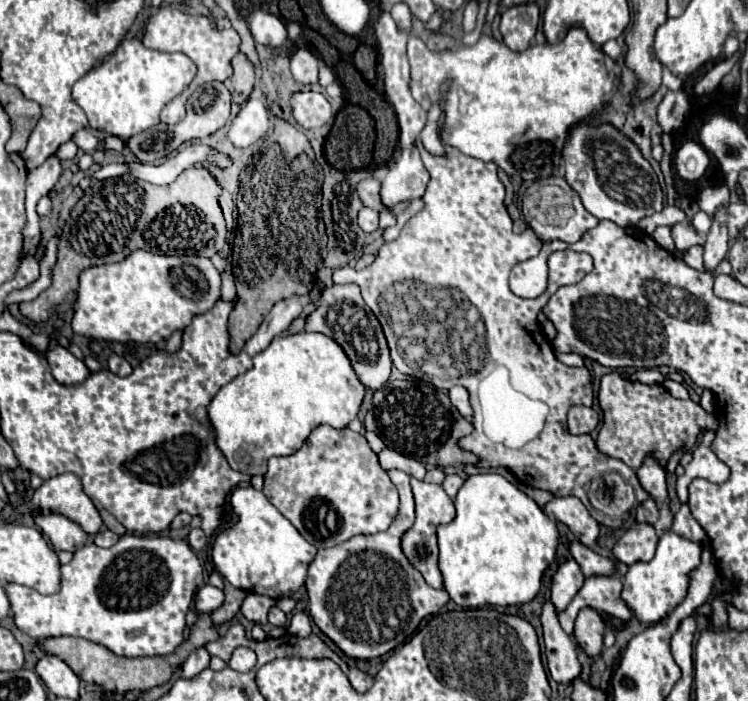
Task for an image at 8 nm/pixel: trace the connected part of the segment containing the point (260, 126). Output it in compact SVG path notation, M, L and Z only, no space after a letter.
M252 97L242 105L240 113L232 119L228 129L228 141L234 147L244 149L256 143L260 137L264 137L268 129L270 129L268 109L262 99Z

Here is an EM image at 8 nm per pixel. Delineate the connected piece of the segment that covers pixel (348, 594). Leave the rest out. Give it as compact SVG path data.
M390 469L386 473L400 493L400 509L392 525L382 533L356 535L340 545L318 549L316 559L308 567L306 591L310 599L312 619L320 627L320 631L326 633L352 659L374 659L396 649L418 629L420 621L426 615L436 615L440 607L448 601L448 593L444 589L432 589L426 585L424 577L410 565L400 547L400 537L414 523L414 497L410 489L410 475L396 469Z

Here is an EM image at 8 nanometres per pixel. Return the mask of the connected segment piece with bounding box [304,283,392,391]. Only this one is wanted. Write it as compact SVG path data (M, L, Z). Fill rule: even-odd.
M356 283L332 285L332 287L324 289L318 307L306 317L304 331L316 331L316 333L324 333L324 335L332 337L344 349L346 357L352 361L352 369L356 371L358 381L366 389L376 391L390 379L392 361L390 361L390 351L388 351L386 339L384 339L380 321L364 303L364 299L360 295L360 287Z

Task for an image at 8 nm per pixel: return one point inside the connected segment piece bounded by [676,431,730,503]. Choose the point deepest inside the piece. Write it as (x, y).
(705, 464)

